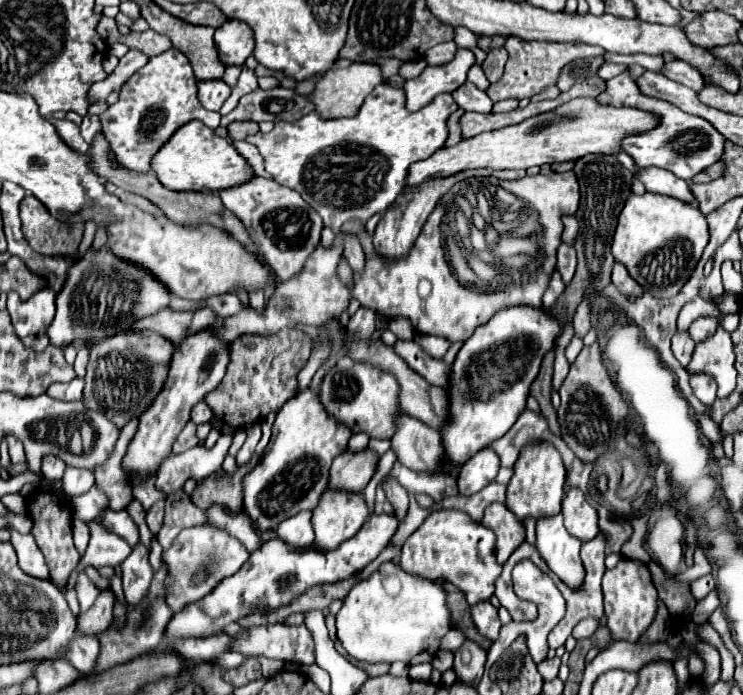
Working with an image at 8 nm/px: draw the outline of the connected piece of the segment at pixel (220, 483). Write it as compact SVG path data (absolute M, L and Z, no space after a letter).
M251 460L247 466L237 468L237 472L233 476L225 474L221 480L213 480L213 476L205 478L205 482L193 490L191 502L201 510L211 506L213 502L221 502L221 504L229 506L229 510L233 510L237 514L245 514L241 484L243 484L243 478L253 470L255 464L257 462Z

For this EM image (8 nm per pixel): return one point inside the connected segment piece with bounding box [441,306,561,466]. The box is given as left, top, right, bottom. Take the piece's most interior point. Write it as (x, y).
(492, 374)

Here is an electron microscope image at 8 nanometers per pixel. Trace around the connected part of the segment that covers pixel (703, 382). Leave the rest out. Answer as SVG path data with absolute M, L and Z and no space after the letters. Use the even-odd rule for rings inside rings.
M699 374L699 376L691 378L691 388L701 404L705 404L705 406L713 404L717 390L715 390L715 382L711 382L711 378L707 378L707 374Z

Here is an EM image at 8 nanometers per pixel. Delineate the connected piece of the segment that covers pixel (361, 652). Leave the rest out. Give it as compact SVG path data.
M385 562L367 580L355 584L335 616L337 638L345 652L359 662L405 662L409 666L431 662L441 638L449 632L449 608L441 582L431 582L403 572L395 562Z

